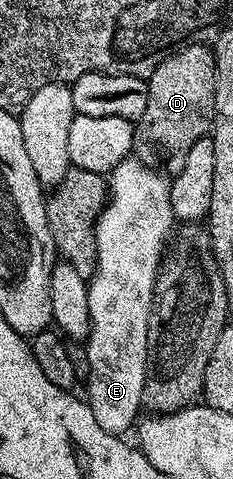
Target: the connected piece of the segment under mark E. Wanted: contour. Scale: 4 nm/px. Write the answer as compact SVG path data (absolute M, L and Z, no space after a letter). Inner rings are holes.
M134 156L126 158L110 171L106 205L94 223L94 269L88 278L90 333L84 342L91 364L88 401L92 416L96 416L96 424L100 424L100 428L109 434L125 435L125 430L135 425L139 417L138 410L143 409L142 393L148 360L148 316L150 306L154 303L154 285L164 259L164 247L175 226L176 219L170 203L170 182L165 173Z

